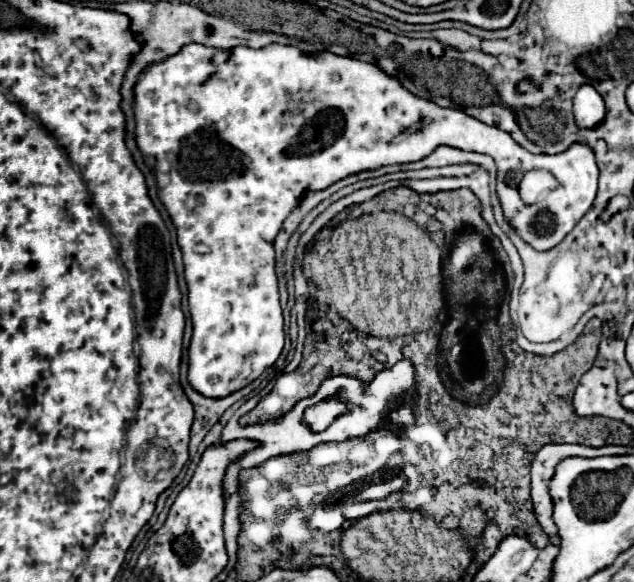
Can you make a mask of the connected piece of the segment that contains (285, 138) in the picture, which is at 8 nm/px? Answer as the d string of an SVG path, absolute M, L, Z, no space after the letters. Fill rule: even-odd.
M191 43L183 47L179 55L151 65L135 85L137 145L159 179L159 199L171 215L183 251L189 313L193 321L187 379L201 395L227 397L253 383L279 359L285 331L275 277L273 241L281 223L299 205L307 189L325 189L359 171L419 161L441 145L487 153L495 159L499 169L497 193L505 217L519 237L537 251L559 245L595 201L599 169L591 147L585 143L573 143L567 151L557 155L533 155L497 127L489 127L459 109L443 109L411 95L397 79L383 75L379 67L327 51L323 55L303 55L297 47L273 43L263 49L235 47L223 65L215 65L213 57L215 49ZM531 169L545 169L557 179L559 185L551 191L549 205L525 205L519 189L511 185L509 175L527 173ZM199 243L207 245L209 253L197 253L195 245Z

